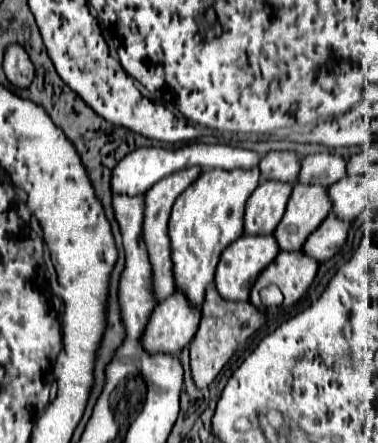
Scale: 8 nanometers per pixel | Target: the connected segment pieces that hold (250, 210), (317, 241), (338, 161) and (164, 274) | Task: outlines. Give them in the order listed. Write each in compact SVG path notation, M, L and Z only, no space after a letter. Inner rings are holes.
M263 181L247 199L245 217L243 217L243 233L245 235L271 235L281 221L287 197L291 195L291 183L275 183Z
M329 215L319 225L319 229L315 229L315 233L311 233L311 237L307 237L307 241L303 245L305 255L313 257L319 263L331 259L343 247L345 239L347 239L347 231L349 231L349 223Z
M331 153L307 155L301 161L301 171L295 183L313 183L313 185L329 187L341 177L345 177L345 165L347 165L345 159Z
M191 167L191 169L183 169L179 173L173 173L171 177L159 181L159 185L153 185L147 193L145 193L145 221L143 221L143 241L149 253L149 261L151 261L151 277L153 277L153 297L157 303L161 303L163 299L167 299L173 291L175 291L175 283L173 283L173 275L171 275L171 255L169 255L169 235L167 235L167 221L169 221L169 213L171 207L175 203L175 199L197 179L197 175L201 173L201 169Z

